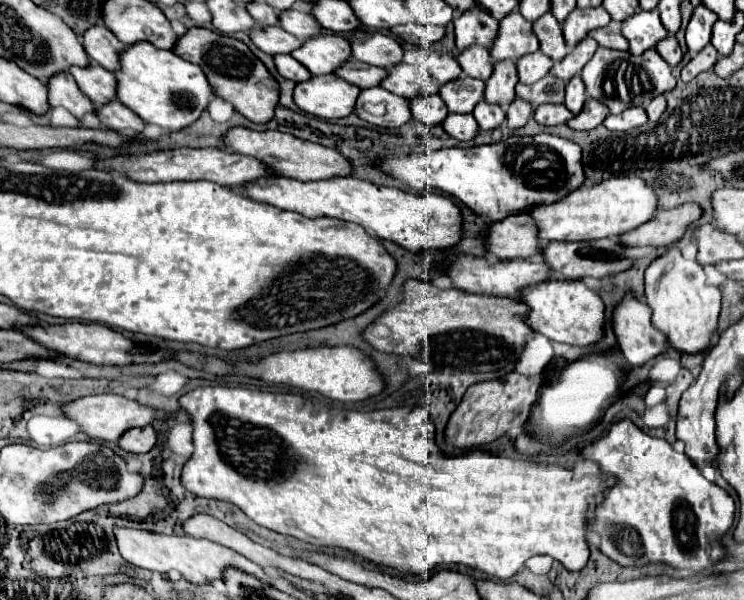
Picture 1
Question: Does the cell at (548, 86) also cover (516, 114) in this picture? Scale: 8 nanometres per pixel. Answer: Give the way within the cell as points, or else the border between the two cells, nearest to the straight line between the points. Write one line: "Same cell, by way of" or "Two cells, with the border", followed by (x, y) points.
Two cells, with the border (518, 96), (521, 99), (523, 99), (523, 101), (527, 101), (527, 103), (530, 103), (532, 105), (532, 108), (535, 108)

